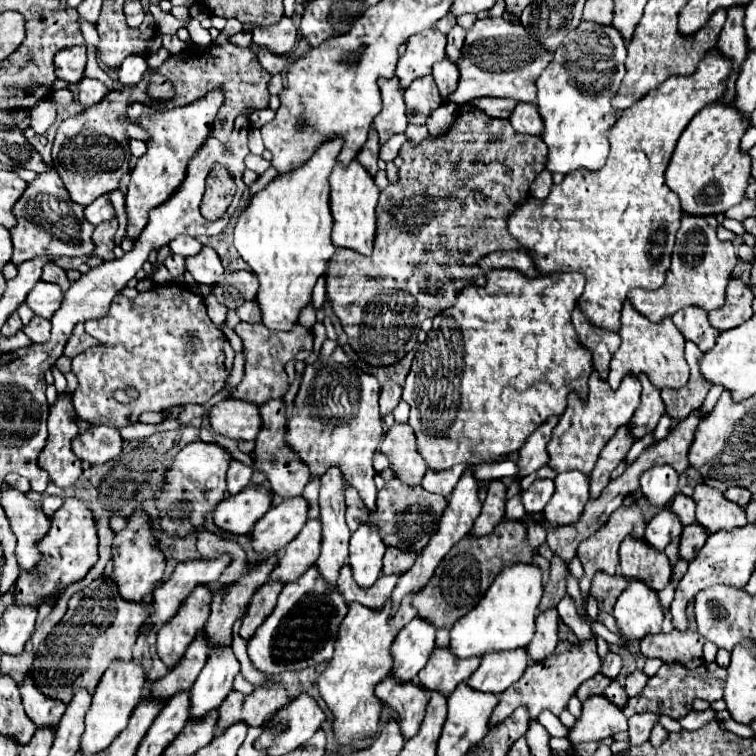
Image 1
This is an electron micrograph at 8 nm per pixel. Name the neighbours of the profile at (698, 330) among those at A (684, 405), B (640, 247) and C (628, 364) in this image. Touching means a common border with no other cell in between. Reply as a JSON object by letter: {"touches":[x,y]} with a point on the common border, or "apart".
{"A":{"touches":[695,344]},"B":"apart","C":{"touches":[677,328]}}

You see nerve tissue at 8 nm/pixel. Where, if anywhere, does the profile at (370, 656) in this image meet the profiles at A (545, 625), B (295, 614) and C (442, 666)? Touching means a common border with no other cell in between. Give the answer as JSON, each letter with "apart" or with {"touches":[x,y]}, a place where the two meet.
{"A":"apart","B":{"touches":[337,636]},"C":"apart"}

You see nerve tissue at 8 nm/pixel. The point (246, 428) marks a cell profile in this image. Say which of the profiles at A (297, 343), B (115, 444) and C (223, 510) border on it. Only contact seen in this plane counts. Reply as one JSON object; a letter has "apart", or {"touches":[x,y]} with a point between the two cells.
{"A":{"touches":[246,400]},"B":"apart","C":"apart"}

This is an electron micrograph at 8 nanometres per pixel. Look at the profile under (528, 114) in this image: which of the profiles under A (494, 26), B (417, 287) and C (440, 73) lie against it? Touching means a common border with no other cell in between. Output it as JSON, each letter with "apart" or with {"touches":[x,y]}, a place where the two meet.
{"A":{"touches":[525,102]},"B":{"touches":[520,132]},"C":"apart"}

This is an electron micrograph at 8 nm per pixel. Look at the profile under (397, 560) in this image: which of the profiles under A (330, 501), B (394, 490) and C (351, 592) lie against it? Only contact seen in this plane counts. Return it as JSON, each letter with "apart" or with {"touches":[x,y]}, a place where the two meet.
{"A":"apart","B":{"touches":[395,546]},"C":{"touches":[391,573]}}

